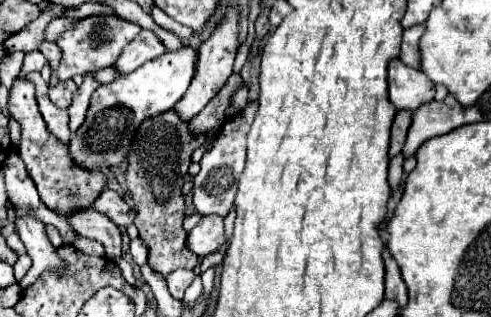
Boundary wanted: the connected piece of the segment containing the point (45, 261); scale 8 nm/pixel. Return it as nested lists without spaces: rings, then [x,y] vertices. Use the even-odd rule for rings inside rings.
[[[24,216],[16,220],[16,230],[20,234],[20,240],[26,246],[28,256],[32,258],[32,268],[18,282],[20,288],[30,286],[44,270],[56,270],[56,274],[64,272],[64,260],[56,254],[56,248],[50,244],[42,222],[34,220],[32,216]]]

